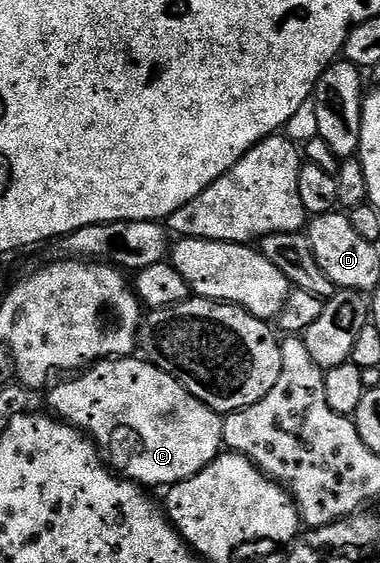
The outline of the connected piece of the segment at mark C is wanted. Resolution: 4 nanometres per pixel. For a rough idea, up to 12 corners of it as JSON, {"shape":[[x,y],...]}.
{"shape":[[143,357],[47,391],[129,482],[167,488],[222,453],[224,418]]}

